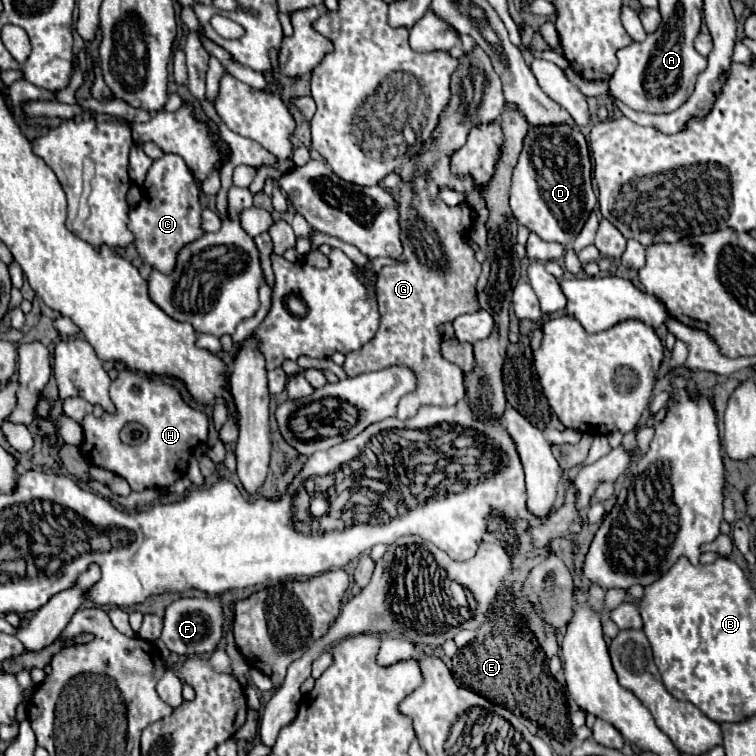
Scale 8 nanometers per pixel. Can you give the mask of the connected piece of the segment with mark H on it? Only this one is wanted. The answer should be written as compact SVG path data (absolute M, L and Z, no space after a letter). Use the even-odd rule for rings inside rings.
M120 370L118 378L112 382L112 402L116 404L114 416L102 414L94 418L88 414L82 420L84 442L80 450L86 460L122 476L134 492L166 488L182 478L188 470L188 458L194 446L208 436L208 418L200 410L188 406L174 386L166 386L160 380L130 370ZM128 422L140 422L148 430L148 440L142 446L128 446L120 440L120 430Z

